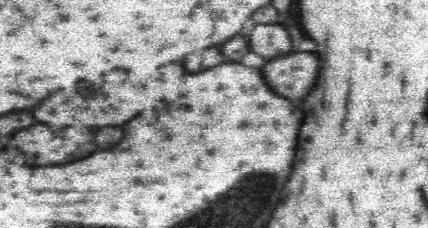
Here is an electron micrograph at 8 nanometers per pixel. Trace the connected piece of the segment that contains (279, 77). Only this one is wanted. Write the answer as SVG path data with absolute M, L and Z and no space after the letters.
M309 52L289 54L271 60L263 66L263 76L269 88L283 98L303 98L315 82L317 56Z

